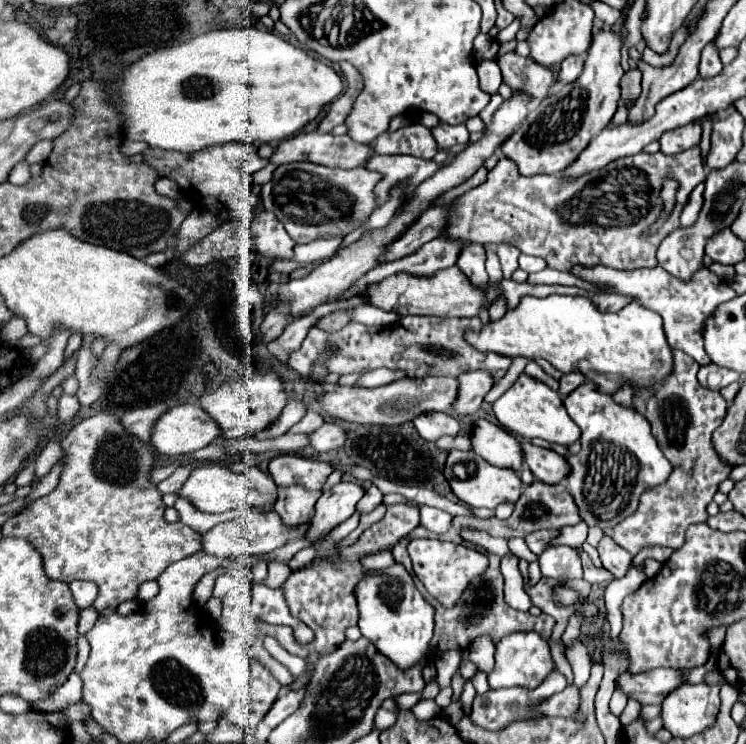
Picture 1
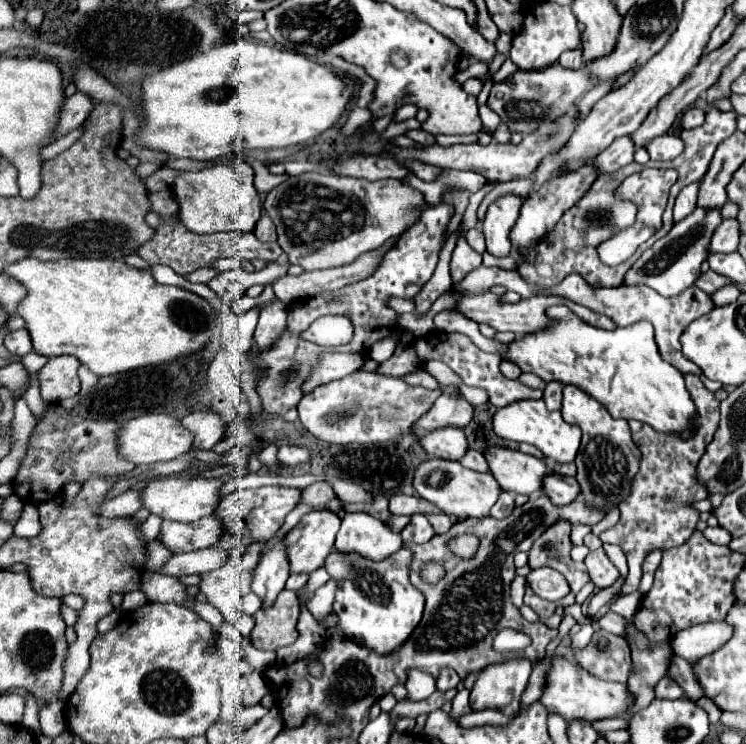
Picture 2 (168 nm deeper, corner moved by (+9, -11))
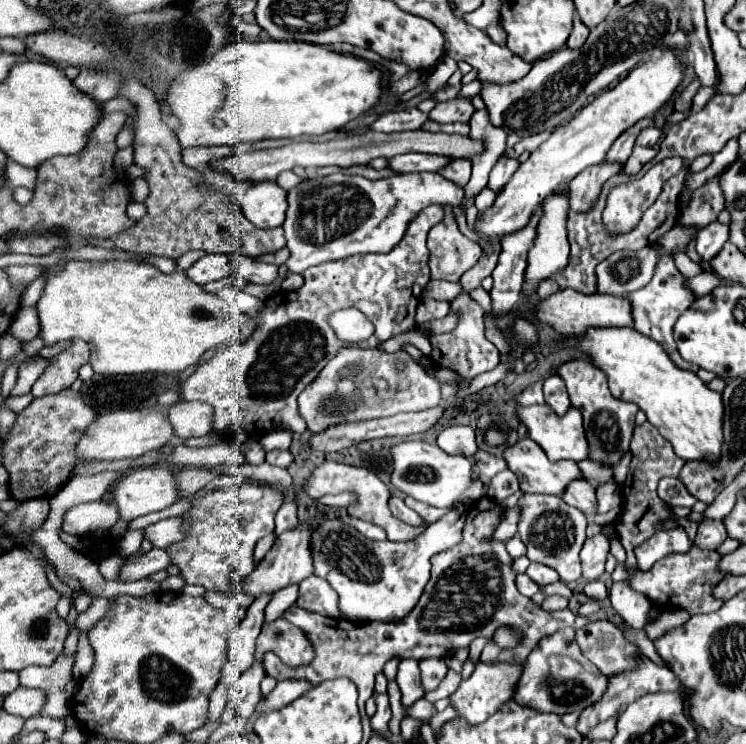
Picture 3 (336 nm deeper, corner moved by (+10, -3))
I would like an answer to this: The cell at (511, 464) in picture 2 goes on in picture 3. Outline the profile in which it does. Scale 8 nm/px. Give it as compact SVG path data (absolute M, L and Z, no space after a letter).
M530 437L526 439L518 439L514 445L506 447L506 451L502 453L506 465L510 467L510 471L514 471L518 475L520 481L520 491L522 493L548 493L548 495L562 495L564 487L568 487L568 483L572 479L582 479L582 473L578 471L578 465L572 461L560 461L560 463L552 463L542 447L536 447L536 441L532 441Z

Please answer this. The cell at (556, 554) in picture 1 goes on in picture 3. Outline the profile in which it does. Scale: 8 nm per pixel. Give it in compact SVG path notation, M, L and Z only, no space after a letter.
M530 563L530 567L526 569L526 575L528 575L532 581L536 581L540 587L546 587L546 585L550 585L550 583L560 581L558 573L556 573L552 567L548 567L548 565L538 565L538 563Z

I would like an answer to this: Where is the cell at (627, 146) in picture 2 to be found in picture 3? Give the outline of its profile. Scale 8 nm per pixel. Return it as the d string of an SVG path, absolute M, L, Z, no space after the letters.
M598 163L594 167L584 169L580 175L576 175L576 179L572 179L572 183L568 183L570 187L570 209L574 211L586 211L588 207L592 207L592 203L596 201L596 195L600 193L602 183L616 175L624 165L620 163Z

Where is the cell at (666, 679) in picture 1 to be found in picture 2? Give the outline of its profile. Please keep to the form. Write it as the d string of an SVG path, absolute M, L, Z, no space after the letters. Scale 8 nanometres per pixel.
M551 657L551 667L547 671L547 681L543 695L539 699L549 713L561 715L565 721L595 721L615 715L625 715L627 707L631 705L631 695L627 685L623 683L607 683L589 675L589 671L577 667L577 663L567 661L565 657Z

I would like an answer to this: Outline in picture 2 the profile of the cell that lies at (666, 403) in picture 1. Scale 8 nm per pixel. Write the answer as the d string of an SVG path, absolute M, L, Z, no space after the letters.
M685 375L687 389L697 405L699 421L697 421L697 435L689 441L681 441L675 435L665 435L653 431L649 425L643 425L639 433L633 435L633 441L641 449L641 463L639 473L633 477L631 493L627 495L625 503L621 503L621 521L611 527L609 531L601 533L599 539L603 543L615 543L625 551L629 573L621 587L621 595L633 593L639 589L641 579L641 563L653 549L671 549L677 545L683 545L691 533L695 531L695 525L699 521L699 511L691 509L691 503L699 499L707 499L705 487L699 485L695 477L697 463L701 455L705 453L705 447L711 443L713 433L717 431L719 423L719 401L713 397L711 391L705 389L701 379L697 375Z

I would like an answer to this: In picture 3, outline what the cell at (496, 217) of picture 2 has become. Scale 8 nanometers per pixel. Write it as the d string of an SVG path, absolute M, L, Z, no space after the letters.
M500 157L498 163L496 163L494 169L492 169L492 175L490 175L488 187L498 195L498 193L504 189L504 185L508 183L508 179L512 179L512 173L516 171L516 167L518 167L518 161Z

